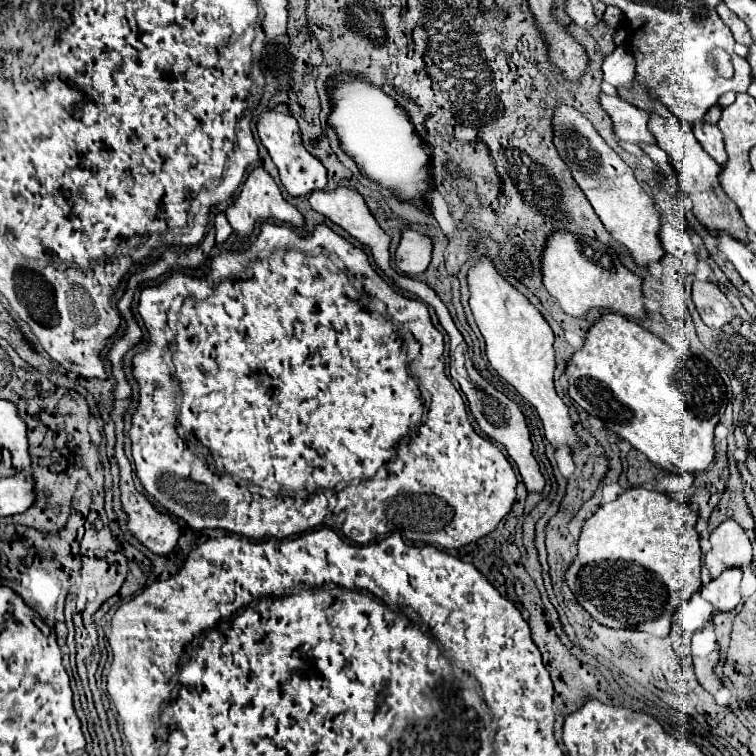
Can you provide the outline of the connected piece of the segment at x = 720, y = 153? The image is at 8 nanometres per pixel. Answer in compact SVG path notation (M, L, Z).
M702 121L694 125L696 127L696 139L700 141L700 145L710 153L710 157L714 157L720 165L726 163L728 155L724 151L724 141L722 141L722 133L716 125L704 125Z

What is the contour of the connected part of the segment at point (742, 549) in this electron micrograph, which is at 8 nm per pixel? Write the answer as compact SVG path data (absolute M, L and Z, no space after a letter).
M724 521L712 535L710 535L712 549L706 553L704 563L710 571L710 577L720 577L726 569L746 569L752 565L752 545L748 535L736 521Z

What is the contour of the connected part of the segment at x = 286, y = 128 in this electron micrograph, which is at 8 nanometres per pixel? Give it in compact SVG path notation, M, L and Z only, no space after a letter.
M264 111L258 119L258 137L262 141L262 145L268 149L274 165L280 171L280 179L284 189L288 191L290 197L302 197L302 195L310 195L316 189L324 189L326 187L326 167L312 157L306 147L302 145L302 137L300 137L300 129L298 129L298 121L288 115L288 113L278 113L278 111Z

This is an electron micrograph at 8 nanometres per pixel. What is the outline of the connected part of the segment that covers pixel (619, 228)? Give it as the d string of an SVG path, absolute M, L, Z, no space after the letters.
M570 105L554 107L552 131L554 131L554 147L560 159L570 167L574 181L580 185L580 189L592 203L606 231L616 241L620 241L630 249L638 265L646 267L650 261L660 259L664 255L658 239L660 215L654 209L652 197L646 195L638 185L632 169L618 157L616 151L612 151L606 145L606 141L598 135L594 125Z

